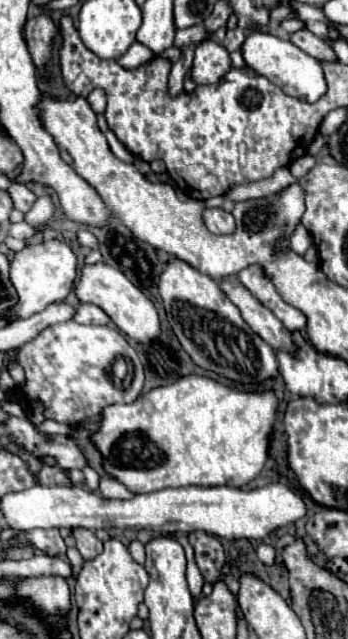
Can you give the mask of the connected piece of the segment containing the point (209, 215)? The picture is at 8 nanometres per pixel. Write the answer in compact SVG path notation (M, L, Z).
M205 209L203 219L205 219L207 229L215 235L229 235L235 229L233 215L223 211L223 209Z

